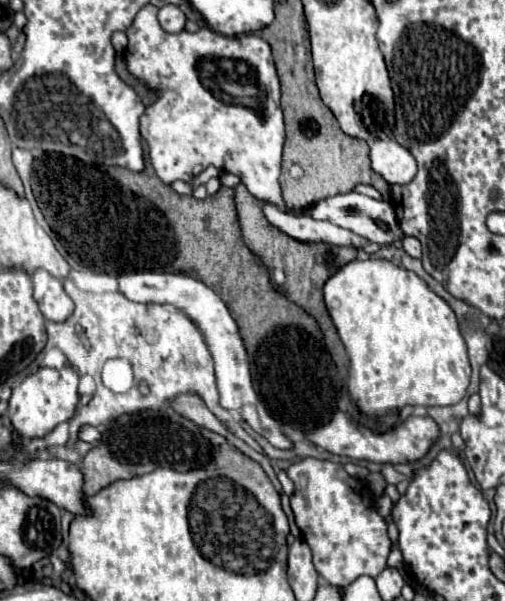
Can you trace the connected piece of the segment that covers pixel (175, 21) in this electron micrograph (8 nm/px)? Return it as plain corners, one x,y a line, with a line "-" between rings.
159,16
159,24
165,32
181,32
185,26
185,16

